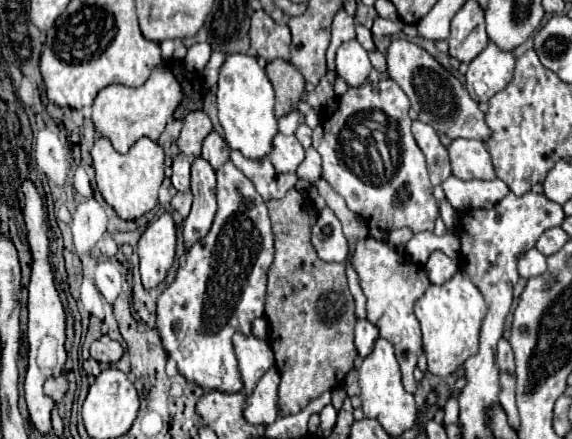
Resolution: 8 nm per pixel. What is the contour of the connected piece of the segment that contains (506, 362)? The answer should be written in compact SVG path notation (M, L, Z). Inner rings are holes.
M504 337L498 341L498 357L496 357L496 361L498 361L498 367L502 371L514 371L514 353L510 349L510 343Z

